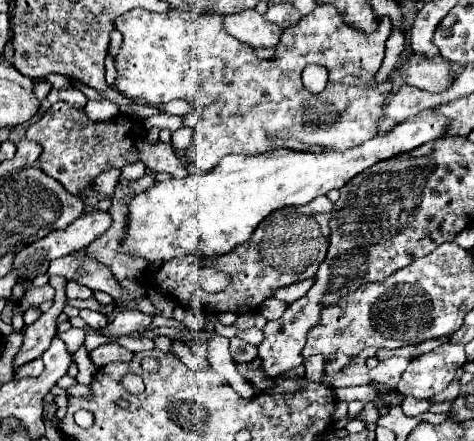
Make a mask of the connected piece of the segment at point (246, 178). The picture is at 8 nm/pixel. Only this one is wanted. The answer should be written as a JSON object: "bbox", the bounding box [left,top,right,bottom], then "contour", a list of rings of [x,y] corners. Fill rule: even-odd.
{"bbox":[123,108,451,266],"contour":[[[429,108],[399,122],[391,132],[377,134],[345,152],[301,152],[277,148],[257,156],[231,154],[209,172],[197,176],[187,174],[181,180],[171,178],[155,182],[129,202],[129,228],[127,238],[123,240],[123,250],[145,258],[149,266],[159,266],[183,254],[227,254],[237,244],[249,240],[259,222],[273,210],[303,206],[321,194],[339,190],[353,176],[373,164],[443,138],[449,124],[451,118]]]}

